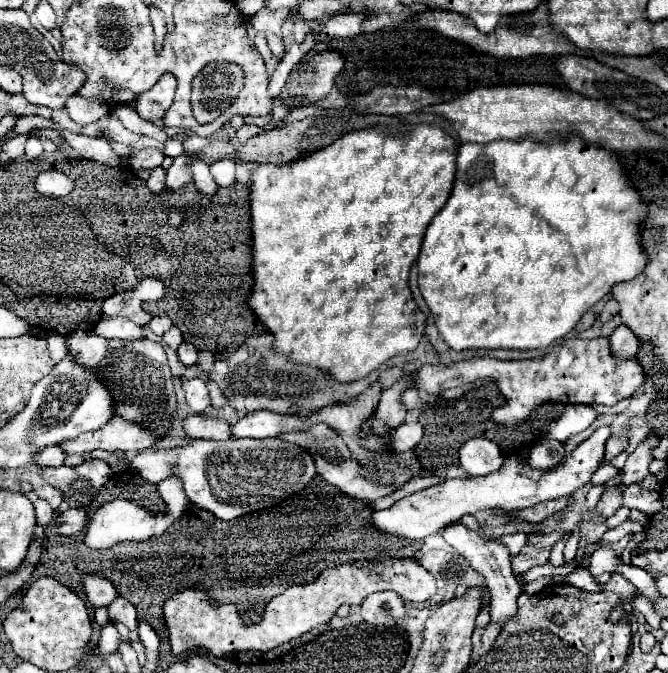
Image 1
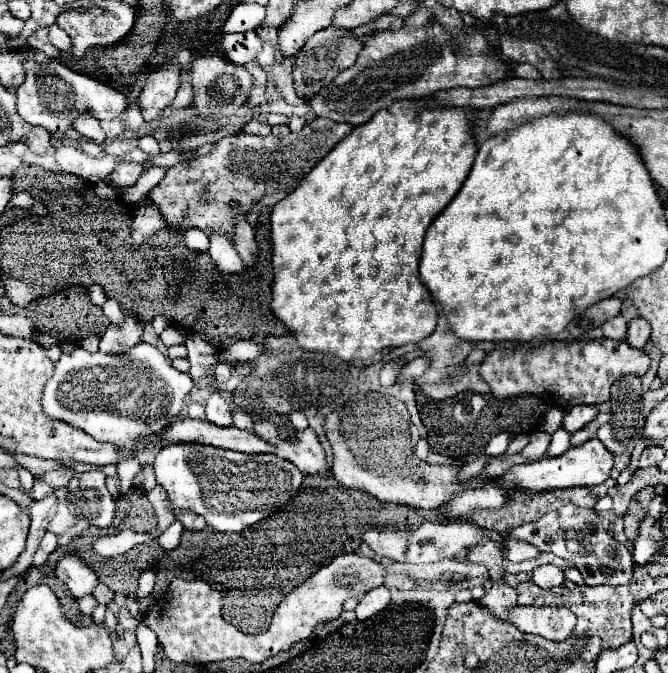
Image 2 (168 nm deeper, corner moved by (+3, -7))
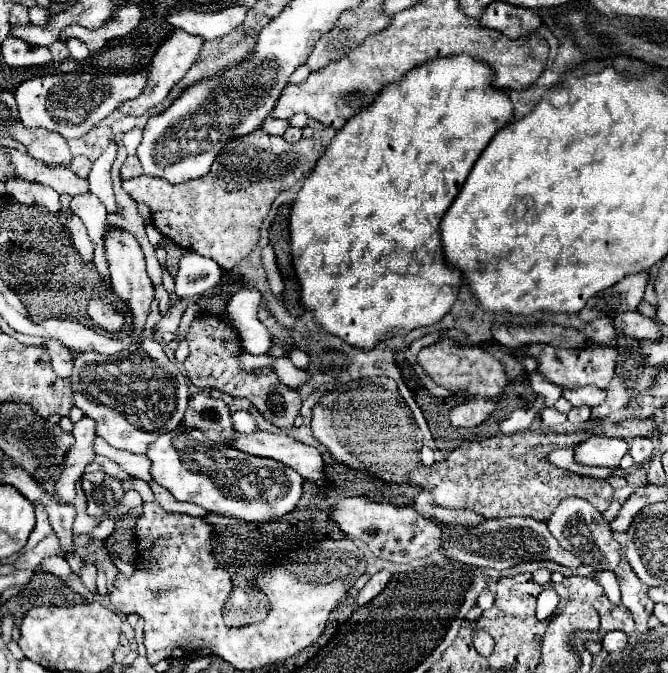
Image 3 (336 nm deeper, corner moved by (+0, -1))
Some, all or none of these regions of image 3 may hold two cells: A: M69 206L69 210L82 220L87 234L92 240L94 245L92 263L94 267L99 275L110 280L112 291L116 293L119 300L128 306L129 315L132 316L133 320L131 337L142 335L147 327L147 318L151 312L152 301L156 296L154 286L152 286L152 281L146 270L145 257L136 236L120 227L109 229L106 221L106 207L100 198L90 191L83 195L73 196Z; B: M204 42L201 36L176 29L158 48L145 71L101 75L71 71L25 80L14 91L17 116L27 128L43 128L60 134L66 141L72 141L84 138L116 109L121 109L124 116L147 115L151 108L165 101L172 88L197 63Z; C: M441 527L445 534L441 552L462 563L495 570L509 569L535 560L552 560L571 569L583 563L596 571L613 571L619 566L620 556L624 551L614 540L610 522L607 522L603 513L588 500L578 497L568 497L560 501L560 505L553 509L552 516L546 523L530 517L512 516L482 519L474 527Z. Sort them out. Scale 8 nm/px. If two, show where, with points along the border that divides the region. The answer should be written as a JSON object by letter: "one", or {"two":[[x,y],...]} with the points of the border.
{"A":{"two":[[109,229],[103,237],[109,279]]},"B":{"two":[[146,70],[145,86],[136,97],[124,101],[119,108]]},"C":{"two":[[546,523],[549,533],[565,549],[573,553],[581,563]]}}

